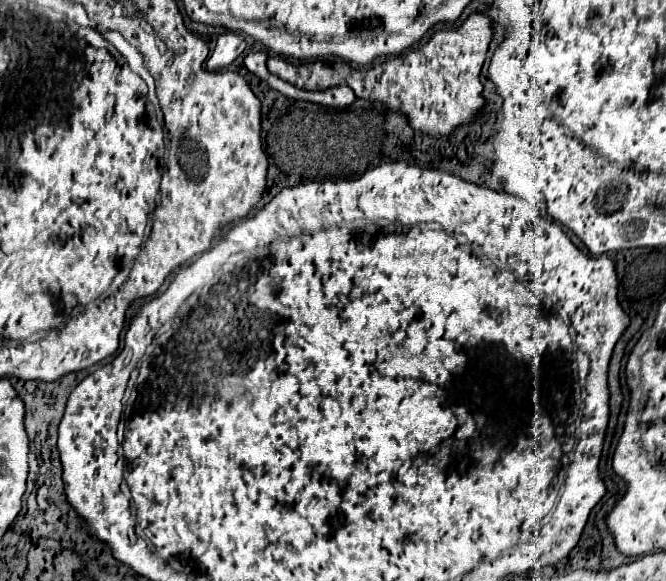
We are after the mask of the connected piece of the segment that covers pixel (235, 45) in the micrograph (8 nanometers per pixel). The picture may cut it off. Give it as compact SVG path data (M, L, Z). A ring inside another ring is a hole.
M227 32L227 34L221 34L219 40L217 40L217 46L209 58L209 68L223 68L223 66L229 66L241 52L245 50L245 40L241 34L233 34L233 32Z

